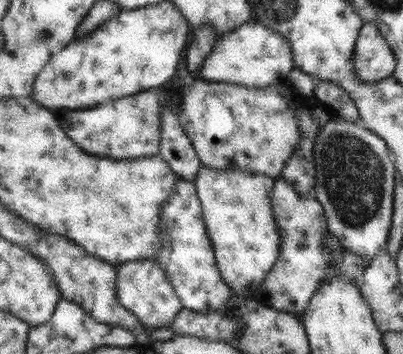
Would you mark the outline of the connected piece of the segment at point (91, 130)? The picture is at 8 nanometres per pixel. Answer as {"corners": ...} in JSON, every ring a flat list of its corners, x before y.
{"corners":[[162,88,154,91,142,91,121,99,112,99,98,107,70,110,50,108,60,127,74,139,74,143,86,155,102,156,112,159,138,159,159,155,161,145,160,110,165,102]]}

